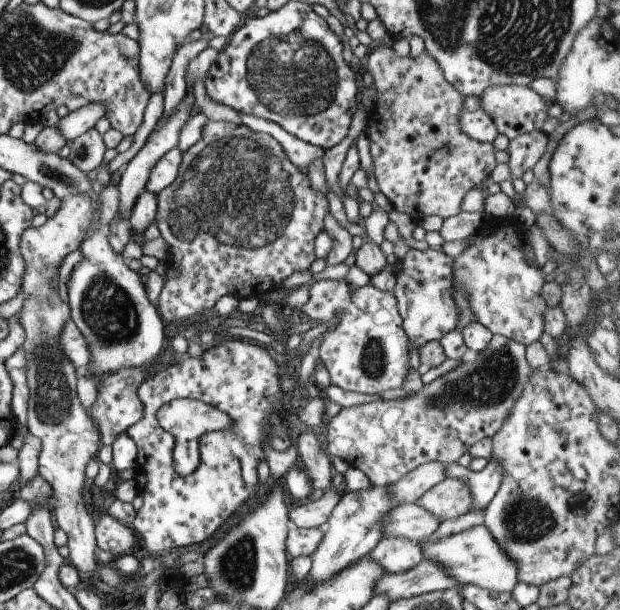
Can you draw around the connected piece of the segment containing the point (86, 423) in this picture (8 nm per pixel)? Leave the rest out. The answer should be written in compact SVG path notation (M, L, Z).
M87 193L73 195L61 201L59 210L39 227L31 226L20 237L20 248L25 259L25 277L21 293L25 294L19 311L19 323L25 331L21 345L27 365L29 403L27 429L42 441L38 457L38 473L53 487L53 517L57 527L68 535L69 561L81 575L94 573L99 564L95 559L96 537L94 523L88 513L86 465L97 456L102 444L95 421L79 401L76 367L63 355L59 335L63 325L71 319L70 306L59 295L59 285L52 284L63 259L79 249L93 219L95 203Z

